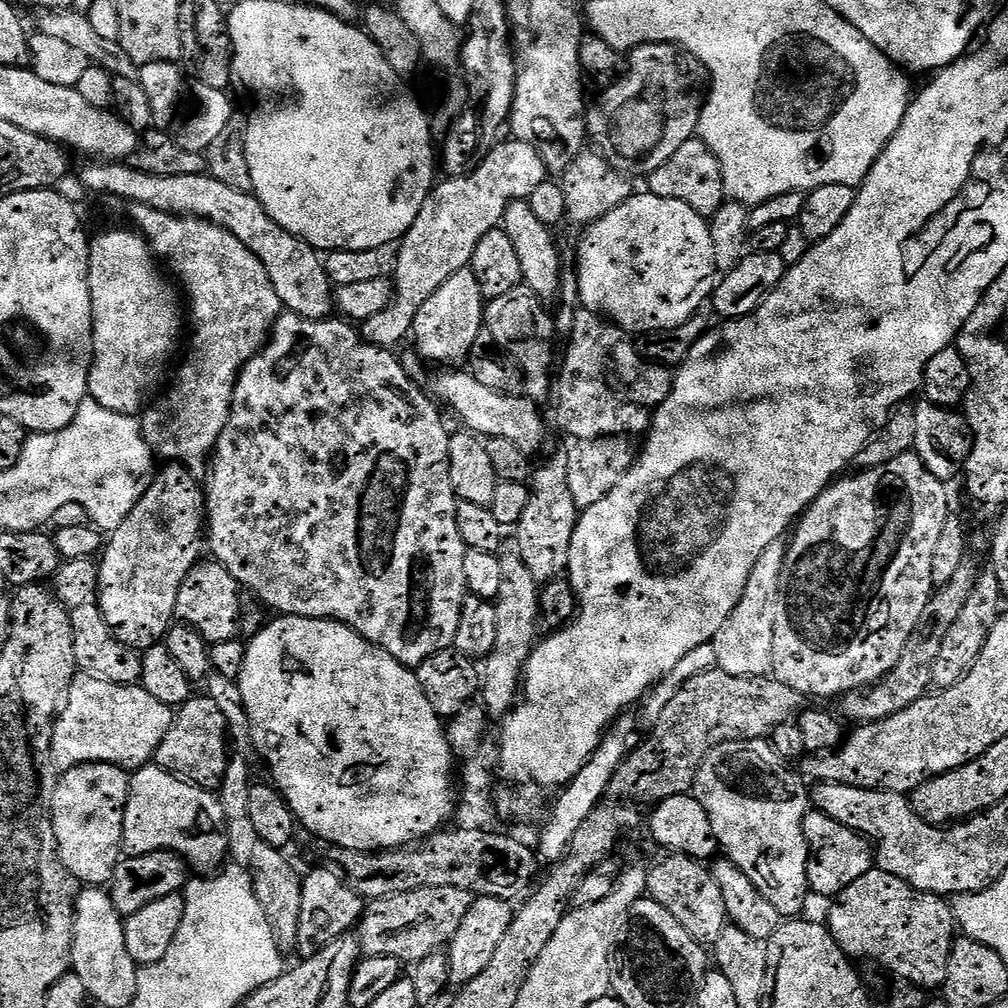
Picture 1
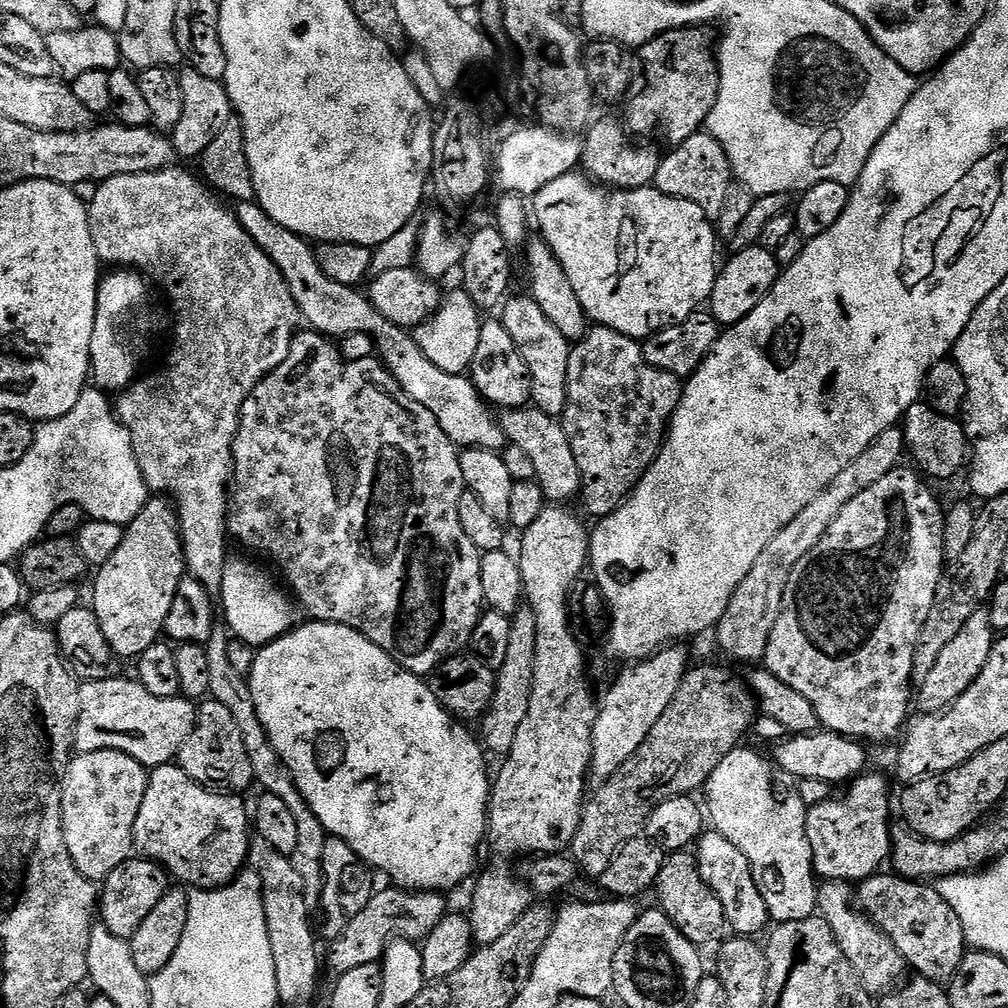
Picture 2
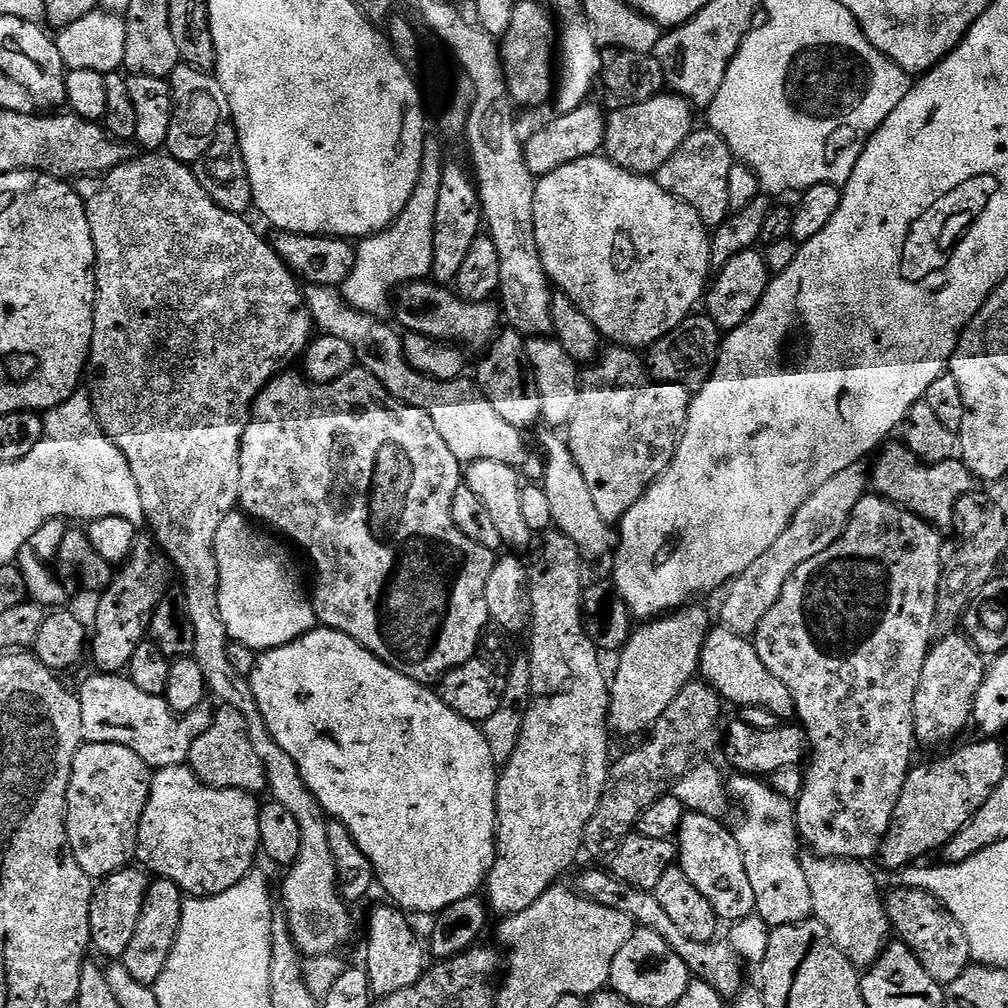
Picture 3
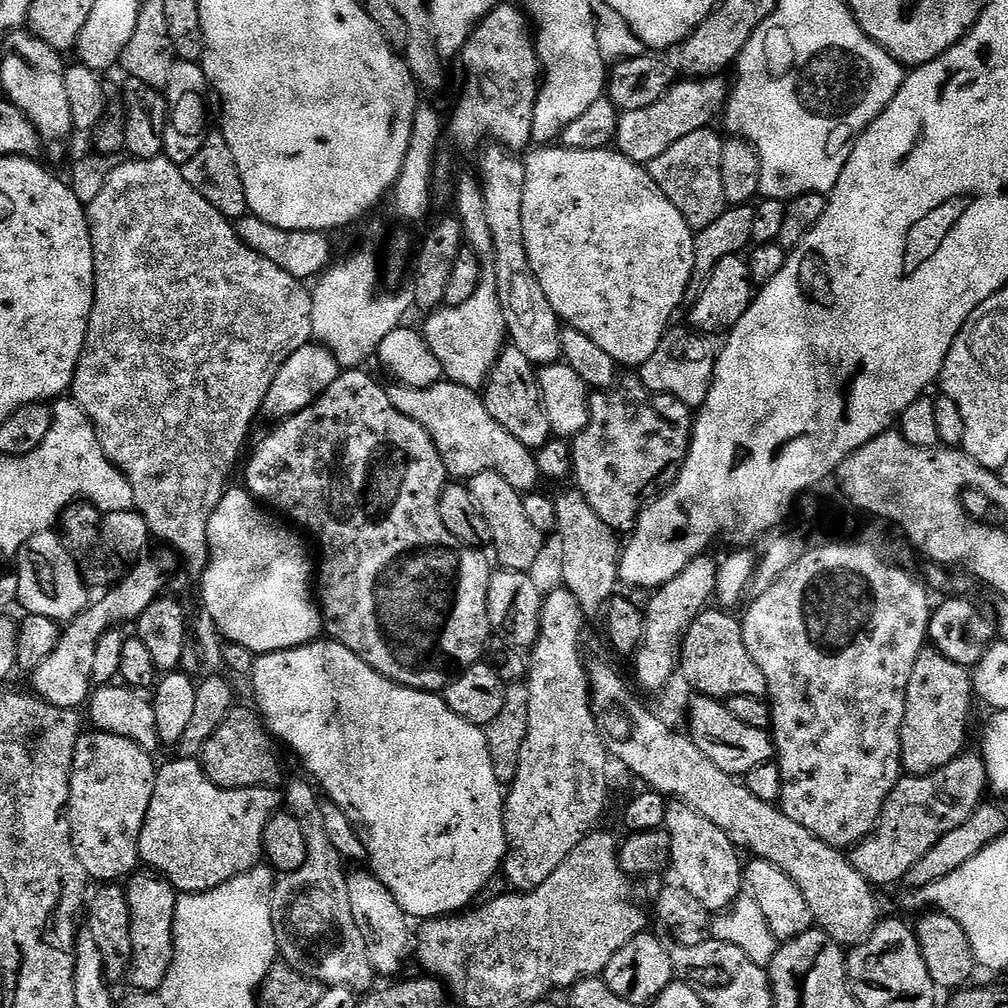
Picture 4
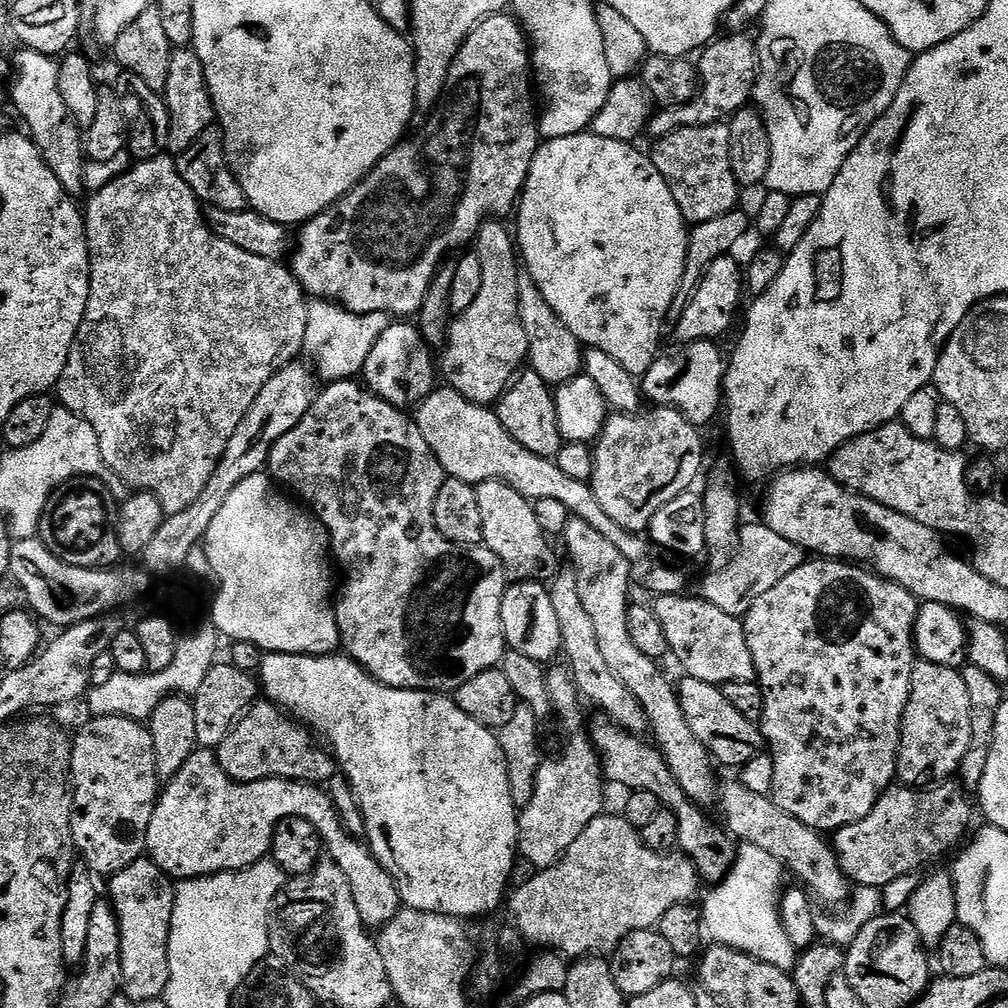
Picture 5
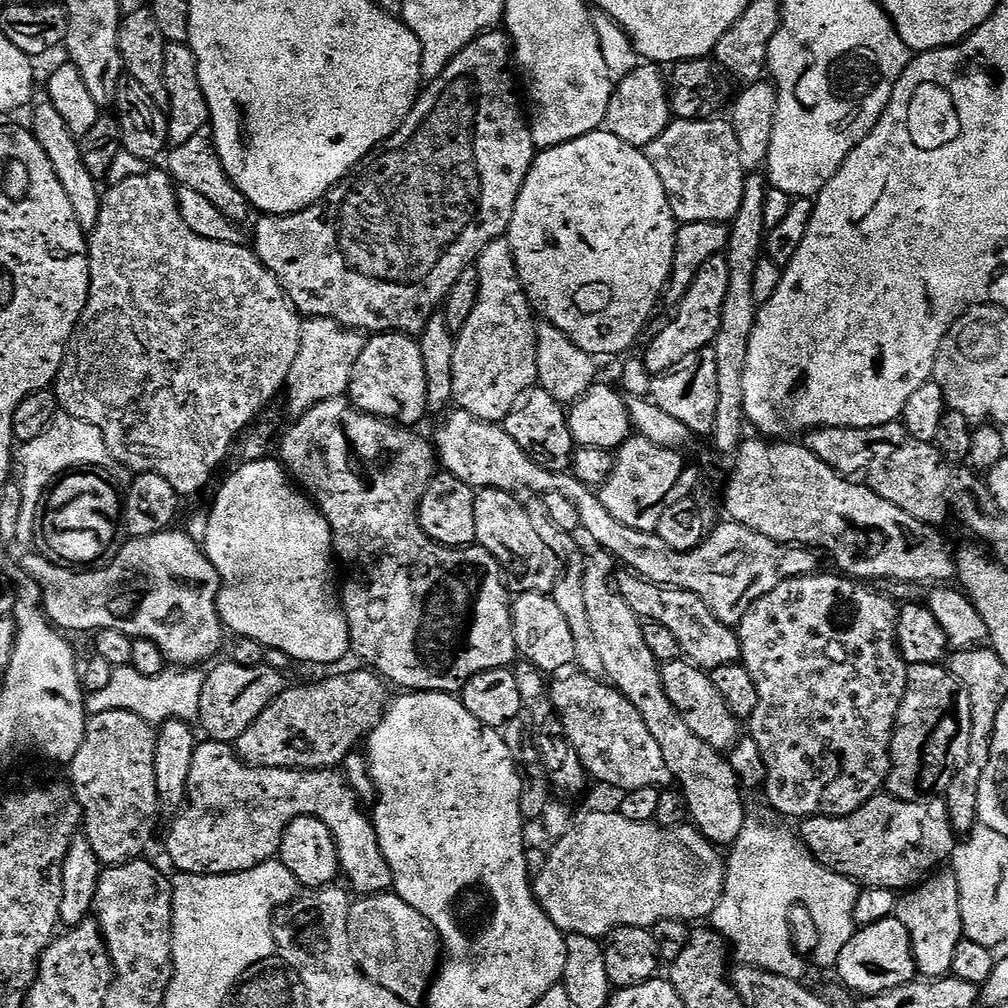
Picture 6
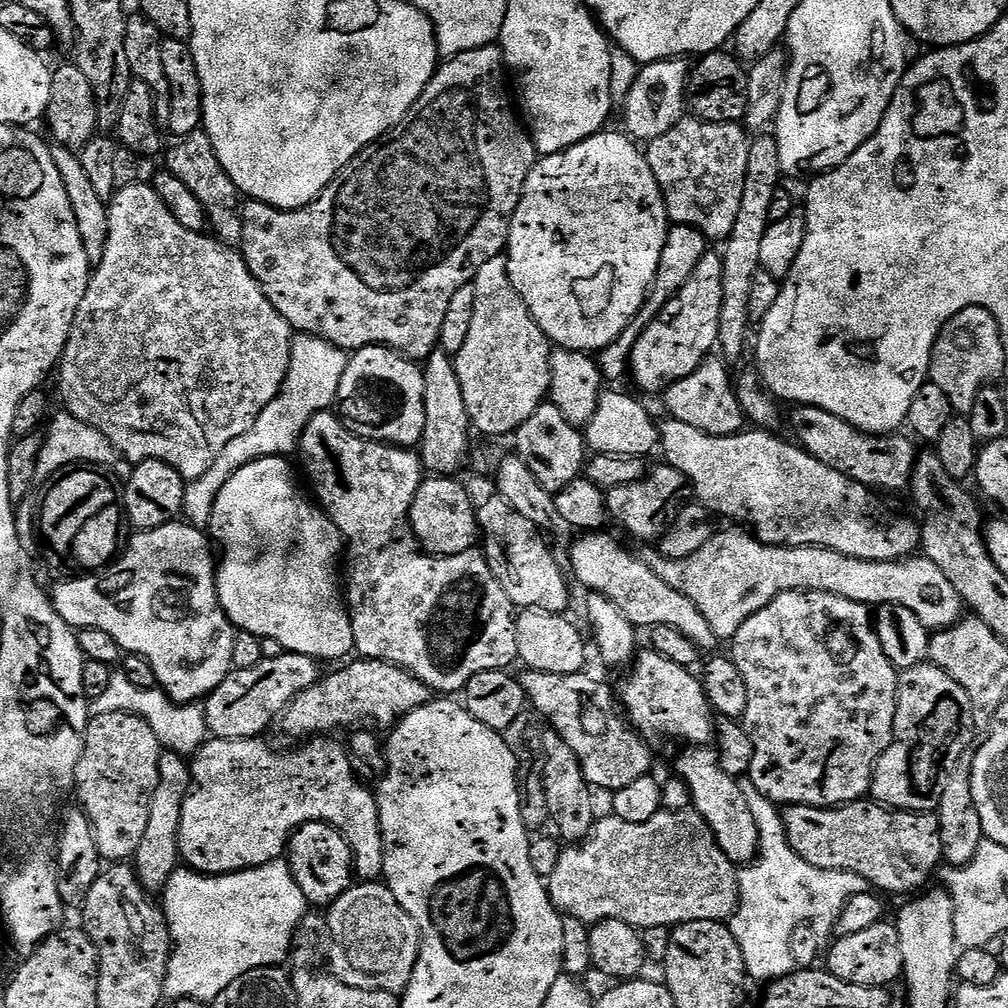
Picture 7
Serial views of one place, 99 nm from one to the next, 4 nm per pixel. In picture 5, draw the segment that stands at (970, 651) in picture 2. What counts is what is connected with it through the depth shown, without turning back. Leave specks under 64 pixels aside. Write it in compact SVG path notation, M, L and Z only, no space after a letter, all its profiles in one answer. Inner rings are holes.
M920 660L914 666L912 671L912 689L910 690L910 698L908 705L904 711L902 718L902 726L900 727L900 749L896 755L896 780L904 786L935 786L941 782L947 781L949 778L955 777L960 770L962 758L966 758L966 750L970 746L970 693L966 691L966 682L964 681L963 671L955 668L947 668L946 666L938 666L934 662L926 662Z

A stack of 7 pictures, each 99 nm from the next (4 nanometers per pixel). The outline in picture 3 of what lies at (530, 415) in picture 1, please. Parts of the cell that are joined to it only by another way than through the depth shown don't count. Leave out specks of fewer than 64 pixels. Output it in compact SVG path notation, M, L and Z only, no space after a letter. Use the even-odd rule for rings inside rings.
M544 431L548 432L540 436L540 448L544 451L542 486L546 490L546 499L550 502L553 525L562 534L566 534L566 538L574 541L585 557L604 556L607 552L609 555L614 548L613 525L607 524L602 514L598 514L586 481L582 478L582 470L578 470L578 462L574 462L574 454L570 454L567 439L559 431Z

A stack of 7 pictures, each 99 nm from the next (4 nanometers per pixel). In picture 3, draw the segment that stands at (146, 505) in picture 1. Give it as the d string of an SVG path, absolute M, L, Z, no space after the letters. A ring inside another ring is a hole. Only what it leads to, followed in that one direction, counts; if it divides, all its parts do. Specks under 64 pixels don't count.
M137 539L136 545L132 547L132 552L128 559L124 561L122 567L113 575L112 582L99 597L100 605L96 608L96 632L90 636L90 660L97 664L99 671L104 674L120 674L127 669L130 658L134 656L134 650L138 650L140 644L145 643L149 635L148 627L152 621L154 610L161 600L165 599L168 583L174 580L174 572L170 567L167 556L151 539Z

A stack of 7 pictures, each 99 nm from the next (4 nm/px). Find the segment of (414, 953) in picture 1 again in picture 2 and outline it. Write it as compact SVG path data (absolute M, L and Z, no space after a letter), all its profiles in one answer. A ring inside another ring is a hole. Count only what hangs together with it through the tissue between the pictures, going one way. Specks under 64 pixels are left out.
M388 886L381 890L373 891L370 902L362 906L354 918L342 931L336 935L335 940L327 945L326 968L332 971L333 977L346 974L346 970L355 970L361 961L366 964L375 964L383 961L384 951L392 940L411 940L423 942L434 926L446 915L444 896L439 892L410 892L395 886ZM364 947L357 959L355 948ZM356 956L356 957L355 957Z

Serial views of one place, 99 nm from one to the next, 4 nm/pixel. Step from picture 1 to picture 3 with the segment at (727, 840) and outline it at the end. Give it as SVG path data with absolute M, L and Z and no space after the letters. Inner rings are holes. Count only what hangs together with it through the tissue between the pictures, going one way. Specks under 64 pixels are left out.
M751 774L733 775L733 780L727 781L728 795L733 801L740 803L745 820L735 825L736 841L744 855L746 874L750 878L750 886L754 886L756 899L755 915L764 919L769 929L781 928L787 924L797 924L812 916L812 899L810 885L806 883L806 870L802 870L802 841L796 831L796 809L793 801L782 798L773 790L771 783Z

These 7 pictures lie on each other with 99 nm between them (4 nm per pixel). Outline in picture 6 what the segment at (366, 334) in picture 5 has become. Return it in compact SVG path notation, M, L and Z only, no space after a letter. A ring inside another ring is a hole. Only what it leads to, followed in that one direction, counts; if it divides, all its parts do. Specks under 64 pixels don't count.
M313 316L301 323L298 358L294 358L294 366L286 385L288 408L293 412L293 417L299 418L316 404L347 393L358 354L362 354L365 343L365 337L361 333L343 328L336 320L323 320Z

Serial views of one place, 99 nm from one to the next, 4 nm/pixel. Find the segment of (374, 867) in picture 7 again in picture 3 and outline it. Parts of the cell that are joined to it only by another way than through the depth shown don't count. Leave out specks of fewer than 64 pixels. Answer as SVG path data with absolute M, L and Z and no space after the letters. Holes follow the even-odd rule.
M181 766L178 768L162 768L159 769L152 777L152 785L150 786L150 798L146 802L146 810L142 810L142 822L138 826L138 842L136 843L135 859L149 873L155 874L161 880L173 880L178 885L180 891L192 898L202 896L217 896L226 890L230 890L230 886L238 886L238 882L242 882L242 878L246 878L249 872L253 871L256 860L256 852L261 851L260 846L260 809L261 801L251 792L243 792L242 790L230 790L229 788L211 788L209 784L204 784L192 773L191 767ZM399 907L376 908L368 920L368 964L366 971L372 987L373 997L379 998L398 994L398 990L406 990L423 978L426 971L424 956L425 945L416 941L416 932Z

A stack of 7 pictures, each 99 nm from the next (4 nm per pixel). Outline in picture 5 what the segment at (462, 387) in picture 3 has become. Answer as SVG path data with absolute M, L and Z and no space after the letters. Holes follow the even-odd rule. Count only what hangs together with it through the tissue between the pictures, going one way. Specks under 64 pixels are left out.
M447 386L437 387L423 402L414 409L414 419L426 446L434 450L438 462L451 479L461 480L473 486L487 480L501 480L510 485L527 500L538 501L542 498L555 498L568 508L575 519L590 522L606 542L614 542L622 553L622 558L632 571L632 580L642 587L649 588L656 596L679 596L685 591L684 576L676 568L671 568L663 560L661 549L653 544L647 535L627 532L598 506L591 483L583 484L569 478L563 470L558 470L555 460L547 460L538 454L530 454L502 426L491 407L470 402Z

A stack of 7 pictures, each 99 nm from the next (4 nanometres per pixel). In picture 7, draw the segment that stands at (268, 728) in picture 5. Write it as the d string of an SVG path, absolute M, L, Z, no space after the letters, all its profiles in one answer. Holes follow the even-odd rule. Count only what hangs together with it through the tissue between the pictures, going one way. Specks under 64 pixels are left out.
M356 658L353 664L347 664L340 666L345 668L340 668L329 676L327 673L314 686L310 686L310 690L302 690L302 694L298 694L279 717L278 728L292 742L304 742L321 734L336 734L339 728L351 729L353 726L363 725L360 724L363 720L373 720L377 729L388 730L434 699L433 690L426 682L397 664L363 658Z

